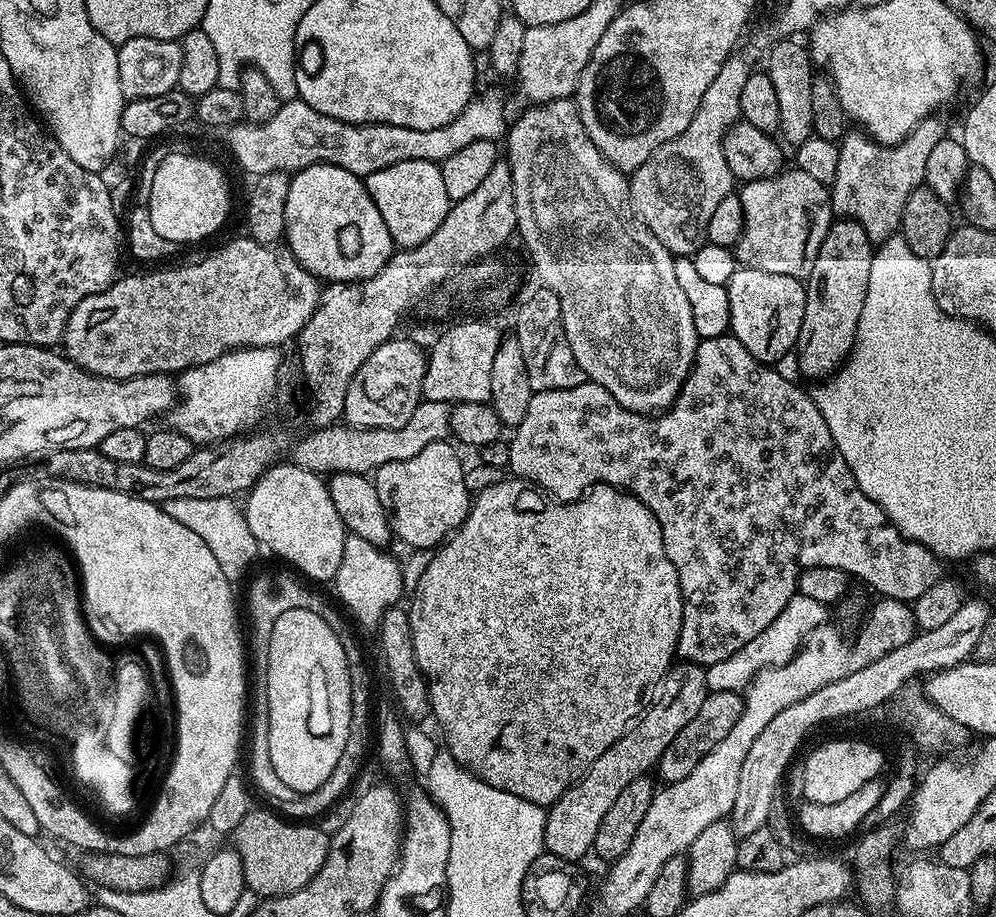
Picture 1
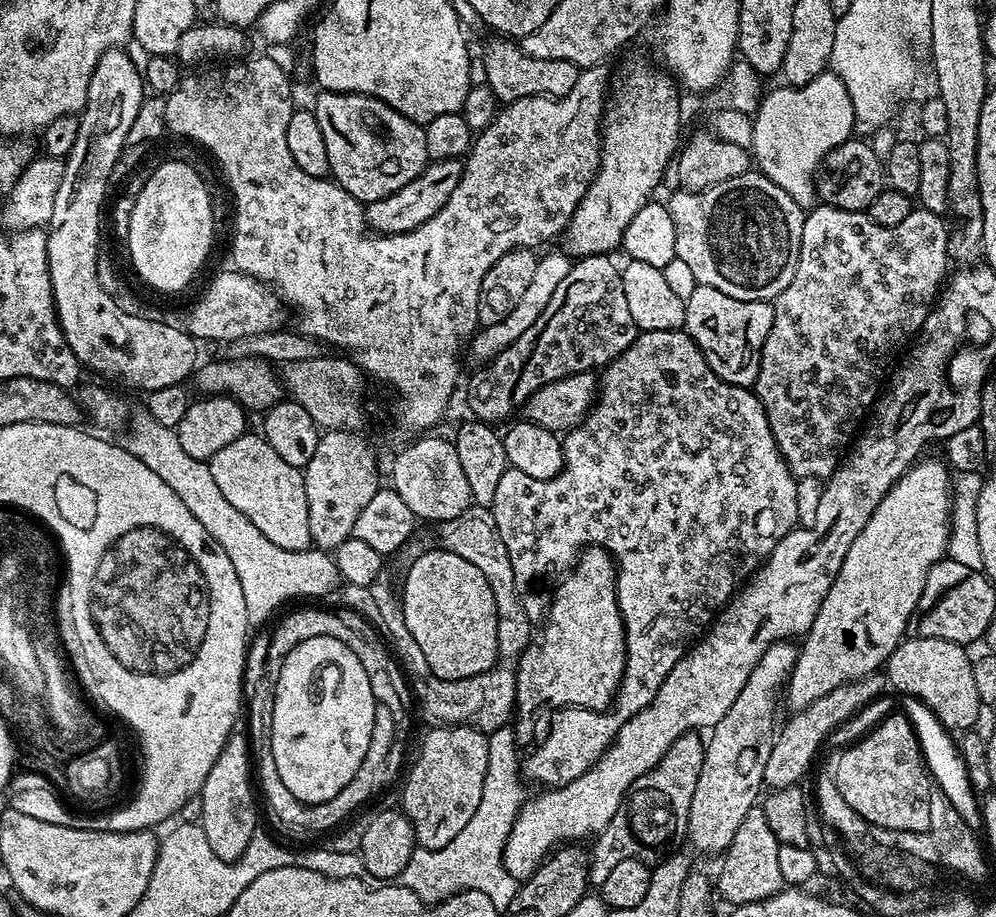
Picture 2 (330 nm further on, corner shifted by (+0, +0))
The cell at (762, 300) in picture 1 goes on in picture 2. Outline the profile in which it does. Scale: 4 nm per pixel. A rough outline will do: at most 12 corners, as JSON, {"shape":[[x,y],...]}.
{"shape":[[697,284],[684,328],[714,374],[752,388],[772,304]]}

